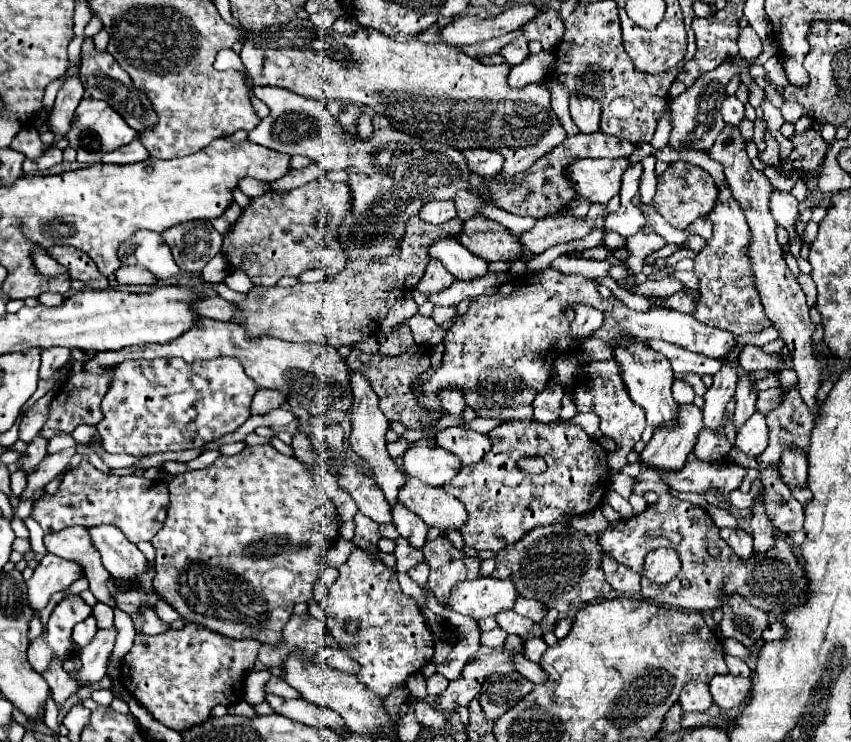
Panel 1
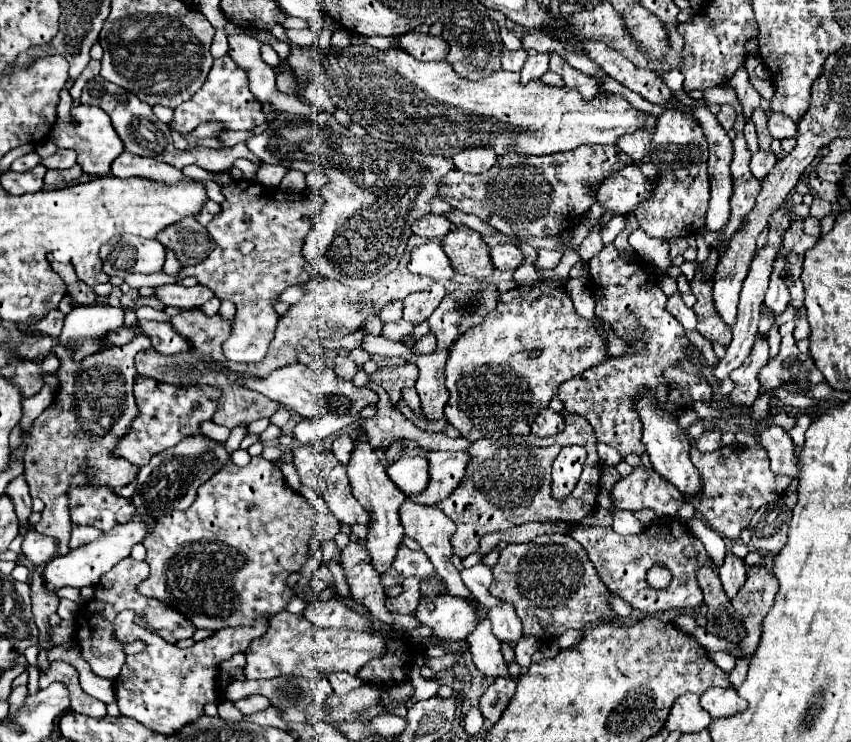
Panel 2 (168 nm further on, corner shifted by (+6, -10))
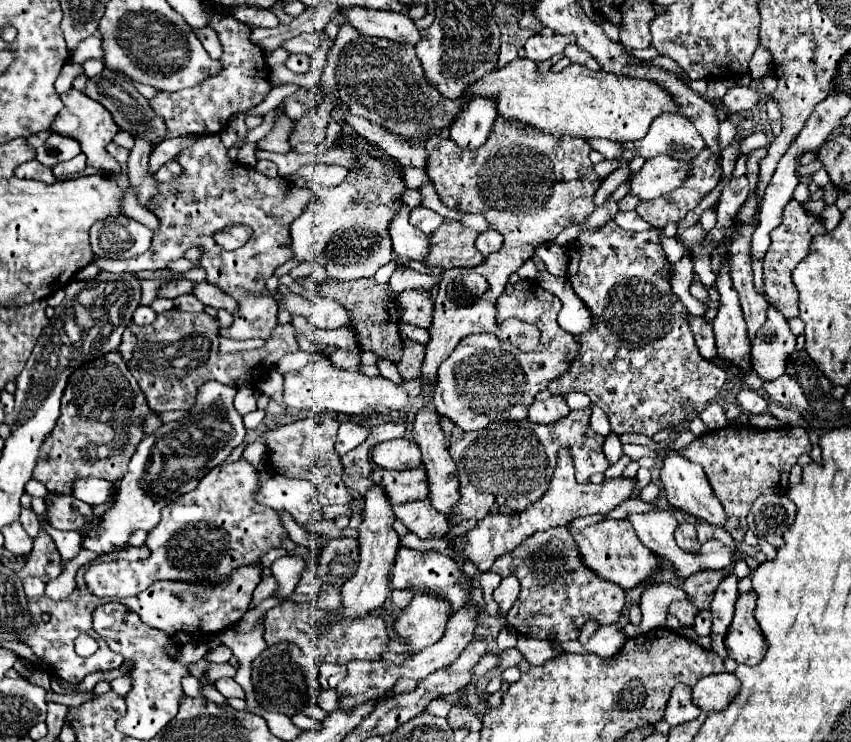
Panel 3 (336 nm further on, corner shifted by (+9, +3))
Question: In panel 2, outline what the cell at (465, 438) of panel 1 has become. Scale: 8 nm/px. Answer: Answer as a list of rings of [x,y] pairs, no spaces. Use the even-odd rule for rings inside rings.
[[[430,451],[426,457],[430,463],[428,487],[418,495],[408,495],[408,499],[420,505],[436,505],[456,489],[470,457],[466,451]]]

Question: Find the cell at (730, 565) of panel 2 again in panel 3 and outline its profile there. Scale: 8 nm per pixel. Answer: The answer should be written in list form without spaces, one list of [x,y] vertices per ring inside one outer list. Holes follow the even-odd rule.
[[[727,576],[723,584],[715,590],[713,602],[711,602],[711,612],[713,612],[713,626],[711,626],[711,640],[713,640],[713,650],[721,656],[727,658],[727,648],[725,648],[725,632],[733,620],[733,610],[735,610],[735,600],[737,600],[737,578]]]

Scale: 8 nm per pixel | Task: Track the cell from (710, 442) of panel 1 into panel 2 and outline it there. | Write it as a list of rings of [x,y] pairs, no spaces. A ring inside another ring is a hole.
[[[710,429],[696,441],[696,447],[702,449],[704,453],[708,453],[712,449],[720,449],[720,437],[722,437],[720,429]]]

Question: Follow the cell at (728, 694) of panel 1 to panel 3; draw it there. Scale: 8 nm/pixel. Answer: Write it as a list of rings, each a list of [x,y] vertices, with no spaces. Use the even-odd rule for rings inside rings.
[[[723,672],[723,674],[711,674],[701,678],[693,686],[693,702],[703,710],[723,710],[729,706],[729,702],[739,694],[739,680],[735,674]]]

